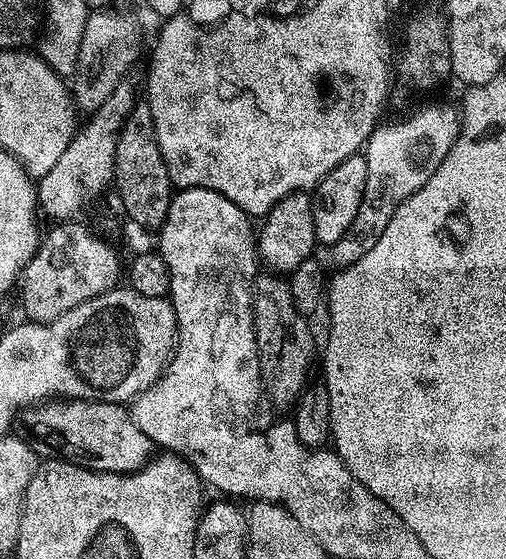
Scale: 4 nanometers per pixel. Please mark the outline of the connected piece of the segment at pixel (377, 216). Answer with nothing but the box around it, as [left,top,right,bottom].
[330,103,461,266]

